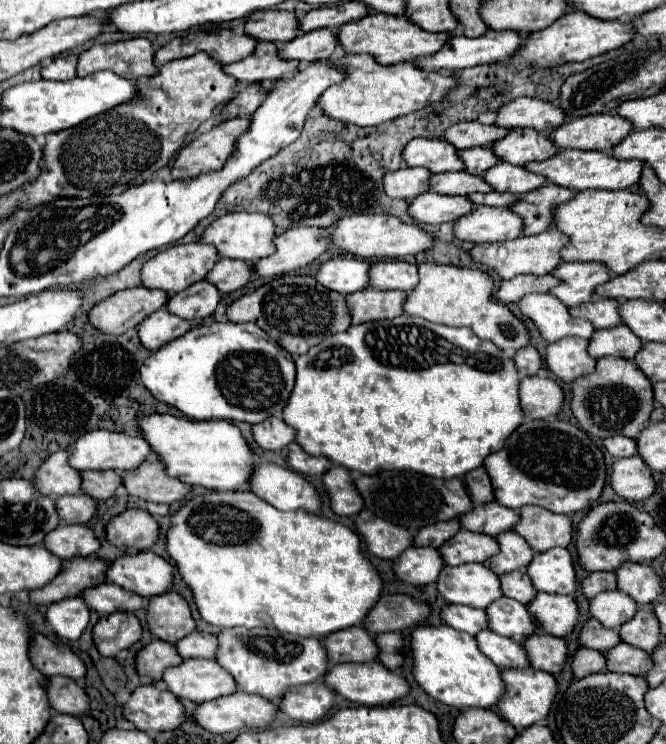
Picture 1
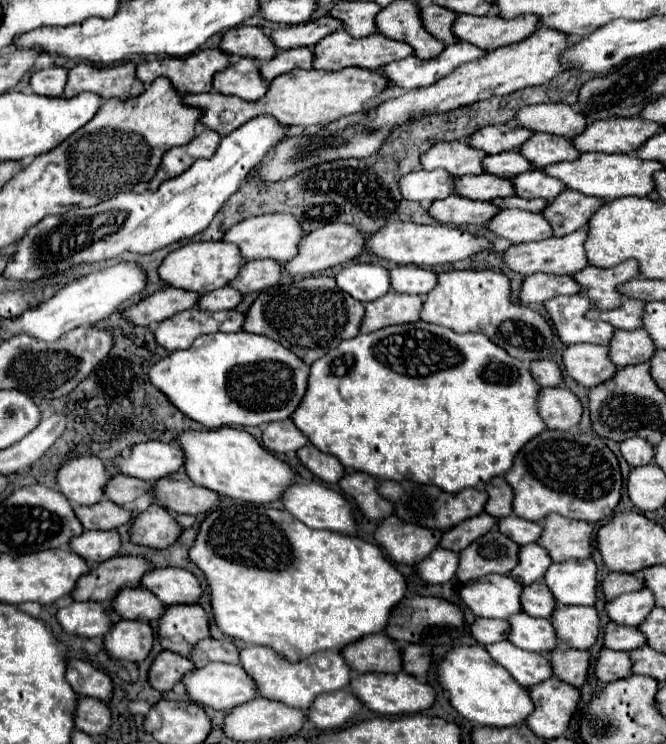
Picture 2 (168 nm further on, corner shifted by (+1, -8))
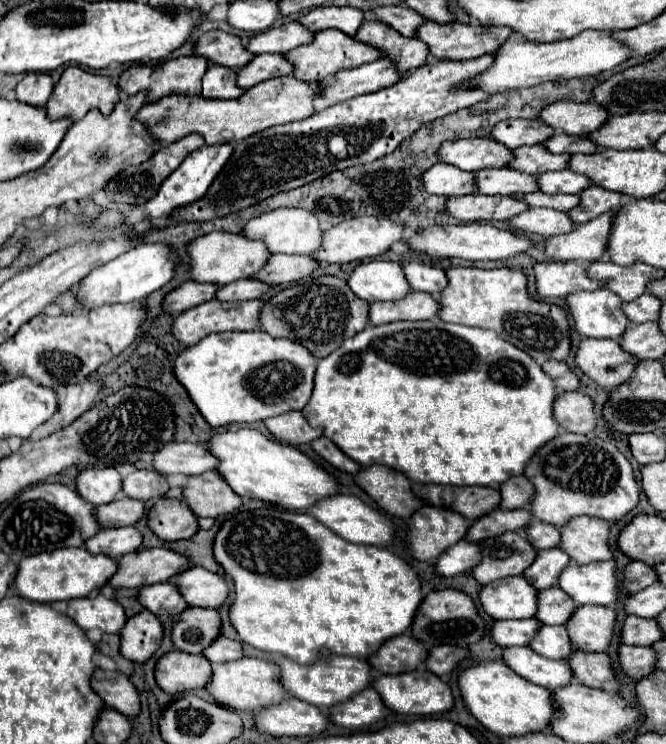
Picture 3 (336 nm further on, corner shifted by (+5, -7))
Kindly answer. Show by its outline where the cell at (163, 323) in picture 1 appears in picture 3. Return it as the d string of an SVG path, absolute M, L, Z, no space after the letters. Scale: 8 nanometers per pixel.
M212 299L208 303L202 303L198 307L192 307L184 313L180 313L174 319L172 333L180 343L186 347L196 345L200 339L204 339L210 333L222 333L222 331L254 331L260 327L260 311L266 301L262 299L252 299L252 301L242 301L242 303L222 303L218 299Z

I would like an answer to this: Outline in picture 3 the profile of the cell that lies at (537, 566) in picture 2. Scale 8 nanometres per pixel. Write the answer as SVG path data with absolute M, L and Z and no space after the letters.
M552 549L552 551L540 551L536 557L536 563L524 571L524 577L538 589L550 589L558 585L560 573L566 569L570 563L570 557L564 555L564 549Z

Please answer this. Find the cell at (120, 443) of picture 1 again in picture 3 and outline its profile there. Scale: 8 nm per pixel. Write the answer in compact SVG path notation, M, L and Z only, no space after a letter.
M168 443L164 449L160 449L160 453L154 455L154 467L164 475L200 475L216 469L216 463L220 461L200 443Z

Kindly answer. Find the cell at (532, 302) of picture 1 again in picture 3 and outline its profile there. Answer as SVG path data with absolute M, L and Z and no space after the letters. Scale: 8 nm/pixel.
M610 289L580 291L576 295L568 295L566 301L580 335L610 339L624 335L628 327L628 317L622 311L624 301Z

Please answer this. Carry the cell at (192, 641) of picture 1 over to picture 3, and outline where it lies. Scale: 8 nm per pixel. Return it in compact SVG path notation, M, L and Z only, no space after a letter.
M218 637L212 647L204 649L204 657L210 659L210 663L226 663L226 661L236 661L244 657L242 653L242 643L226 637Z

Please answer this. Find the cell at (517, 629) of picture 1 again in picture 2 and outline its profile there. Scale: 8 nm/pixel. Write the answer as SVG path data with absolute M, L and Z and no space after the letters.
M518 612L508 616L506 620L510 624L508 642L522 650L546 656L558 644L554 628L546 618L532 618L526 612Z

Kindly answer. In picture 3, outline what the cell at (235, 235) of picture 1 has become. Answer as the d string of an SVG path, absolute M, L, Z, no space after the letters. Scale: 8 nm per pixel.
M292 207L292 209L276 209L276 211L270 211L270 213L264 213L256 219L250 219L246 223L244 235L248 235L250 239L260 239L260 241L268 243L268 249L272 253L312 255L314 251L318 251L324 231L322 231L314 213L300 209L300 207Z

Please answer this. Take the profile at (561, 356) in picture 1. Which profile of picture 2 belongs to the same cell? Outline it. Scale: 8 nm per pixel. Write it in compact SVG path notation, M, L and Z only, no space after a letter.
M572 344L562 352L562 362L566 374L586 388L608 380L616 372L608 358L608 346L598 344Z

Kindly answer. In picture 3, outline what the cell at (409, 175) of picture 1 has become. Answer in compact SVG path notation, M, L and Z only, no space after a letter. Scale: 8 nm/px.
M438 163L422 179L428 193L446 193L446 197L462 197L468 193L476 193L476 173L462 171L448 163Z

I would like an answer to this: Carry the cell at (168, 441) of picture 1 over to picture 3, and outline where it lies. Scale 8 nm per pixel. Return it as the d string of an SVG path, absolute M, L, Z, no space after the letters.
M256 429L226 431L210 439L210 451L220 459L218 471L240 497L252 497L290 511L308 511L322 499L340 493L340 483L316 461L292 445L268 439Z

